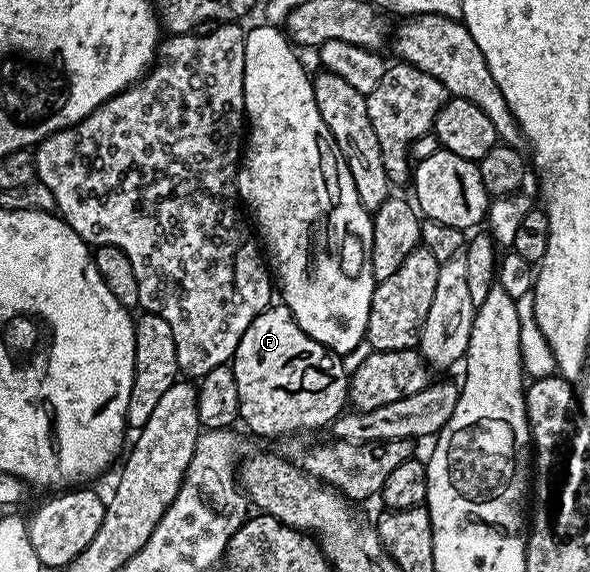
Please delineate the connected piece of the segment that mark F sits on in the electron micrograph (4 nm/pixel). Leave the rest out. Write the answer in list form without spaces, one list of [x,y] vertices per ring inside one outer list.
[[[283,305],[266,307],[255,321],[251,321],[251,325],[247,325],[247,333],[243,333],[231,360],[235,385],[239,385],[240,422],[245,422],[257,435],[289,435],[292,431],[328,428],[346,410],[349,397],[350,374],[344,371],[341,358],[340,354],[303,333],[291,309]]]

